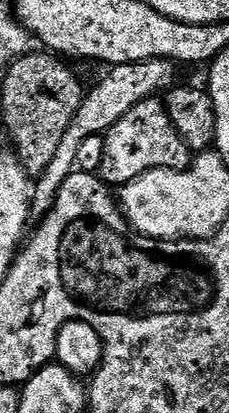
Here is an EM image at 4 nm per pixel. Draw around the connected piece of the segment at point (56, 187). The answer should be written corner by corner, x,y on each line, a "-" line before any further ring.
144,60
114,64
106,71
109,73
90,92
88,89
84,93
71,126
67,126
67,134
63,134
63,142
59,142
59,150
55,150
55,158
51,158
51,166
47,166
47,170
39,173
32,185
31,212
34,217
44,218
52,210
63,182
67,182
69,175
77,168
79,146
83,146
87,138
108,132
110,126
117,124
119,118
123,118
123,114
127,114
127,110
131,110
139,102
154,99
161,94
157,92
164,93
172,89
175,84
173,79
177,76
176,70
178,71
174,61
171,60

